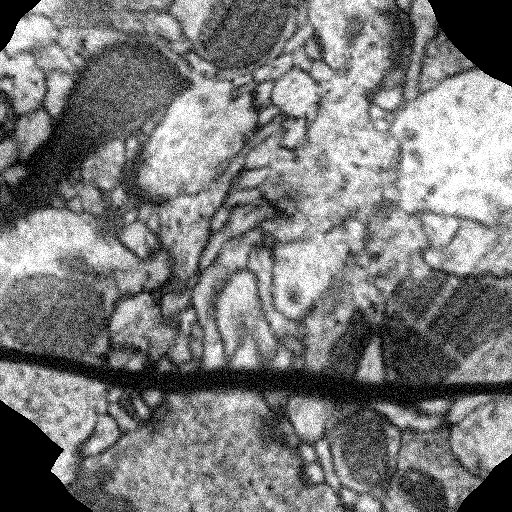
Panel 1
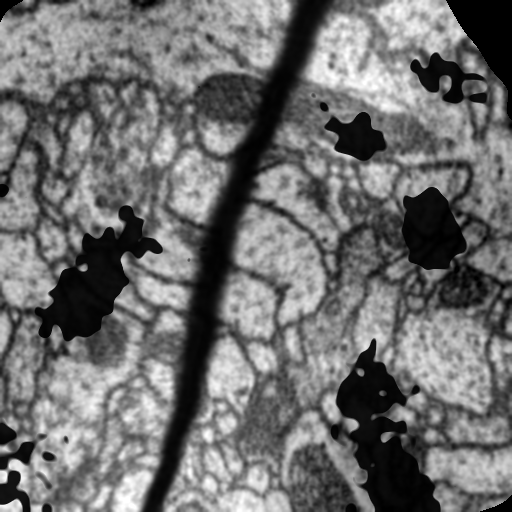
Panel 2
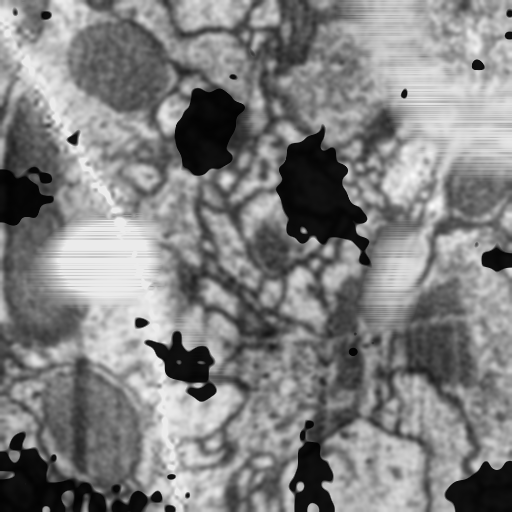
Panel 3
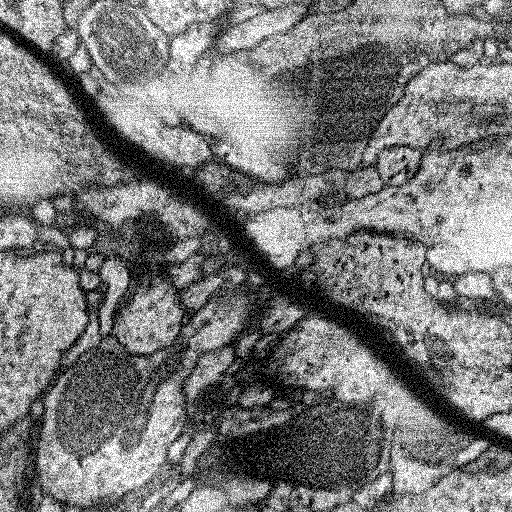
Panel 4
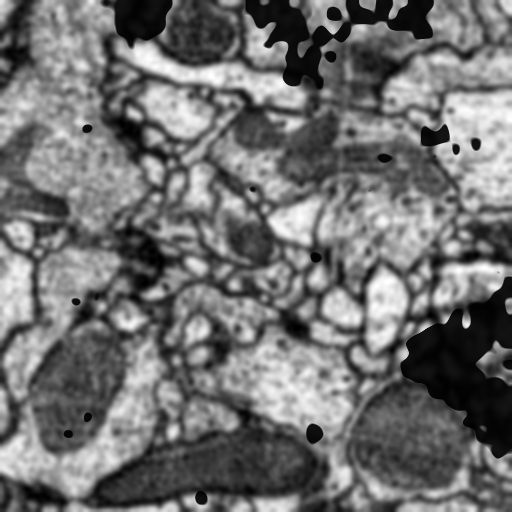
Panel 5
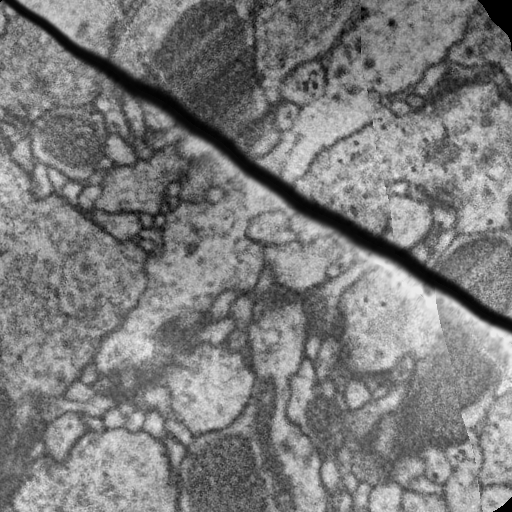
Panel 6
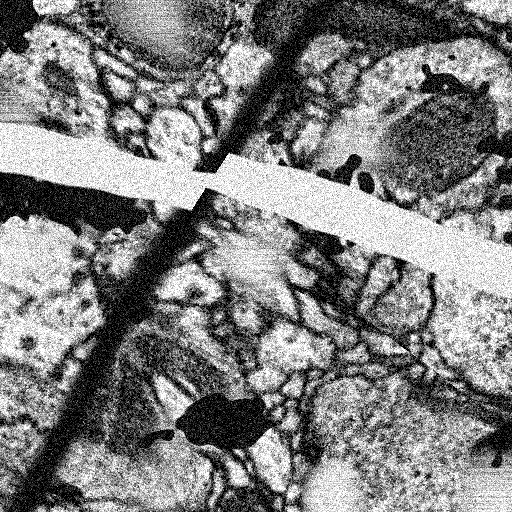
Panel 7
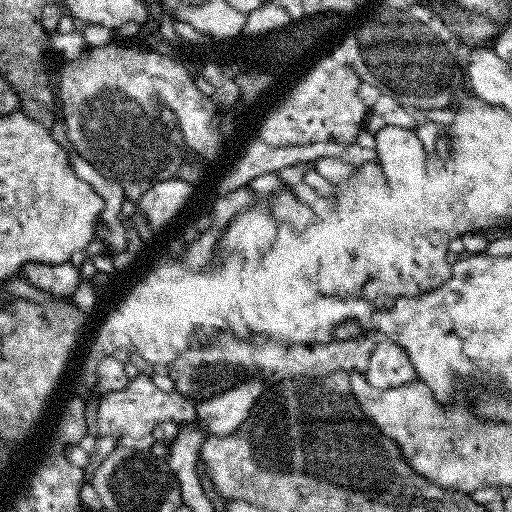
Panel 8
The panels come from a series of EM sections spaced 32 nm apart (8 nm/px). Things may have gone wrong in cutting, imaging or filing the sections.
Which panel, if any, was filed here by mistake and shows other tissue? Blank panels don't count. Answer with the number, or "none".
2

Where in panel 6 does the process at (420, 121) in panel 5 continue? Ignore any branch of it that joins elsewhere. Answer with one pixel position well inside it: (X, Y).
(302, 85)

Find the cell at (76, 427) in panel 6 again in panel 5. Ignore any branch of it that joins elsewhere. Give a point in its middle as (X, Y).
(21, 234)

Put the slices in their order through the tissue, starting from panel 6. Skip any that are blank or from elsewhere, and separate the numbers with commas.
6, 4, 8, 1, 7, 3, 5

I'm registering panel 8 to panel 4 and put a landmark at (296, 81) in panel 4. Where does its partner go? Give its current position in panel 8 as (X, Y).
(280, 460)

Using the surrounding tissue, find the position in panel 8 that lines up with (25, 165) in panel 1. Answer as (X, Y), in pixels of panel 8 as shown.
(194, 31)

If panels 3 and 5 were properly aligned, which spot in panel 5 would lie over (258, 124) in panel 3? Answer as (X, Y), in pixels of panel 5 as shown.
(133, 241)

